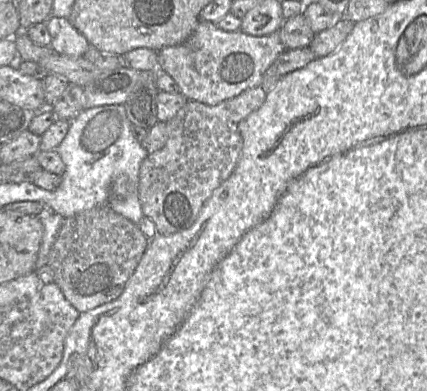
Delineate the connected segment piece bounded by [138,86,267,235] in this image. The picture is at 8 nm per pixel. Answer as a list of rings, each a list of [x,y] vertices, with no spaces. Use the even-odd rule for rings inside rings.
[[[258,86],[216,105],[187,100],[177,114],[166,122],[168,140],[160,150],[148,154],[143,160],[138,182],[142,211],[154,222],[158,234],[171,235],[189,228],[196,221],[201,208],[213,191],[230,177],[238,163],[243,146],[238,125],[264,103],[266,94],[262,87]]]

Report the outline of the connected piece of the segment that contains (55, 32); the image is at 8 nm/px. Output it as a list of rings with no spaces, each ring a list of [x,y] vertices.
[[[50,16],[46,26],[51,36],[50,48],[53,52],[80,57],[89,46],[89,42],[68,20],[64,17]]]

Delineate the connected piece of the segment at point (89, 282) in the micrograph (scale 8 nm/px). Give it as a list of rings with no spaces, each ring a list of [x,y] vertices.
[[[109,206],[95,207],[66,218],[50,250],[48,264],[54,273],[54,283],[78,312],[85,313],[117,299],[145,253],[149,239],[138,225],[116,213]]]

